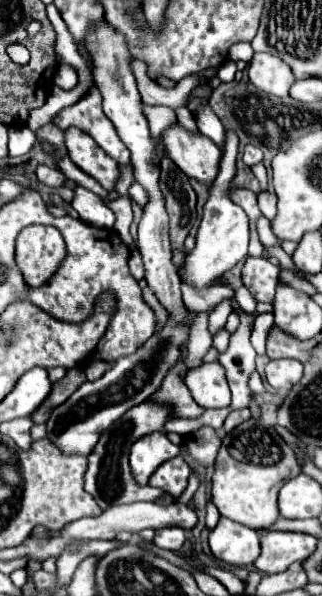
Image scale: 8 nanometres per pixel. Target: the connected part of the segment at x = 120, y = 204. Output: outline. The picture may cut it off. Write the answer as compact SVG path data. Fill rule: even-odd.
M107 197L103 201L112 211L114 211L116 216L114 229L130 250L135 249L135 242L129 231L133 221L133 211L130 199L128 197L119 197L115 200L111 200Z

